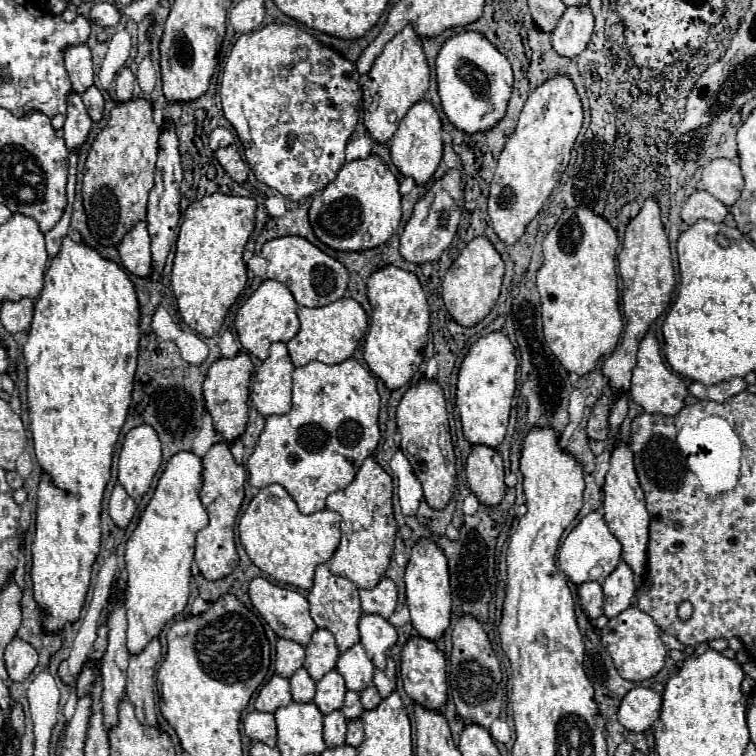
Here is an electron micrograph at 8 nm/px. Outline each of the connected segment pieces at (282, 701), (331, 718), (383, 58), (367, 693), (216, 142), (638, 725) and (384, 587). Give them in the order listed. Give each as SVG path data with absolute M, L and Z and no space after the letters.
M273 675L269 683L265 683L259 691L259 697L255 699L255 709L257 711L269 711L273 713L275 709L289 705L291 703L291 687L289 679L281 675Z
M341 711L327 713L325 719L325 729L323 729L323 739L327 747L339 747L345 743L345 733L347 733L347 719Z
M407 25L385 45L381 55L375 59L371 71L367 73L367 81L363 83L363 121L369 135L379 143L391 139L409 107L421 101L427 89L429 65L423 53L421 37L415 33L411 25Z
M369 685L367 689L363 689L363 691L359 693L359 697L361 697L361 705L363 705L365 709L373 709L373 707L377 707L377 705L381 703L381 695L377 693L377 689L375 689L373 685Z
M217 127L217 129L213 129L211 135L209 135L209 147L211 147L213 151L219 149L219 147L233 145L233 143L235 143L235 135L233 135L229 129L225 129L225 127Z
M635 687L623 697L617 717L625 729L641 733L659 719L659 711L661 695L649 687Z
M383 577L373 589L359 589L363 613L375 613L385 619L395 611L397 587L389 577Z

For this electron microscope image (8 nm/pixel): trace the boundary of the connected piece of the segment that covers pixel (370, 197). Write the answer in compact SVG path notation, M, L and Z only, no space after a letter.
M379 155L349 161L321 193L313 197L309 221L321 243L337 251L363 251L383 245L401 221L399 181Z

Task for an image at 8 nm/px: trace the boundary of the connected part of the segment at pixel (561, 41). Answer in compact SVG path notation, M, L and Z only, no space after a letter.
M581 5L567 7L557 23L557 29L551 33L553 49L563 57L577 57L589 43L593 21L595 17L589 5L585 5L585 9L581 9Z

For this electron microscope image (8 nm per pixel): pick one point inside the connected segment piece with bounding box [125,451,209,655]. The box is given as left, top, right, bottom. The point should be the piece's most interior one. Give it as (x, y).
(159, 554)

